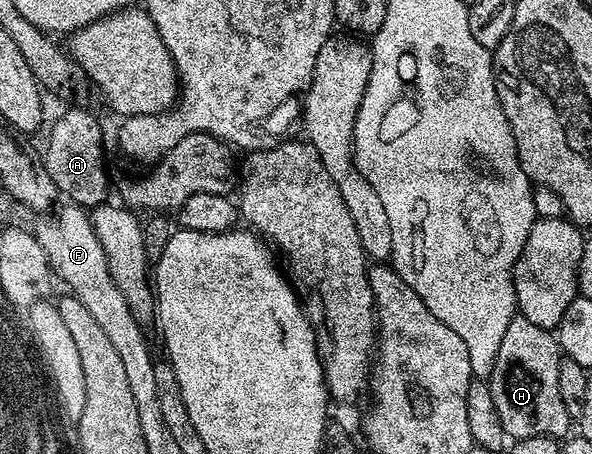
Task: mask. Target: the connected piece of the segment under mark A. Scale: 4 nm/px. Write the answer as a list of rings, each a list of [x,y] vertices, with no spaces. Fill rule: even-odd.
[[[68,108],[60,119],[50,123],[51,131],[47,134],[47,151],[42,151],[41,157],[47,165],[49,176],[53,176],[53,184],[60,195],[68,203],[84,208],[94,208],[104,205],[107,194],[107,174],[103,171],[103,130],[99,122],[87,110]]]

